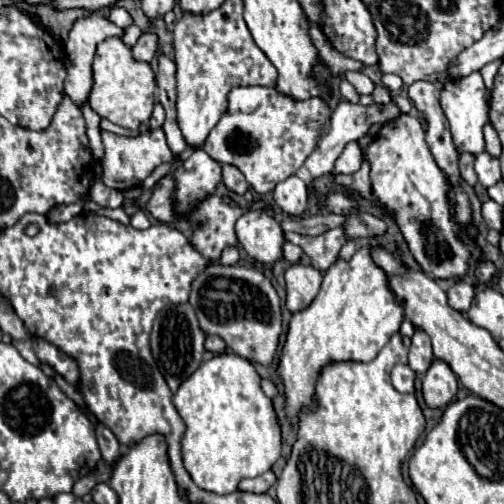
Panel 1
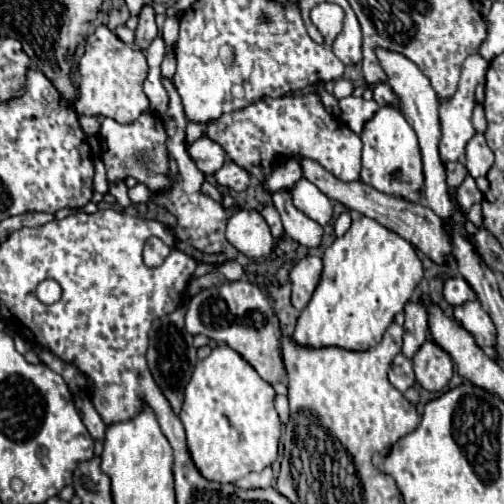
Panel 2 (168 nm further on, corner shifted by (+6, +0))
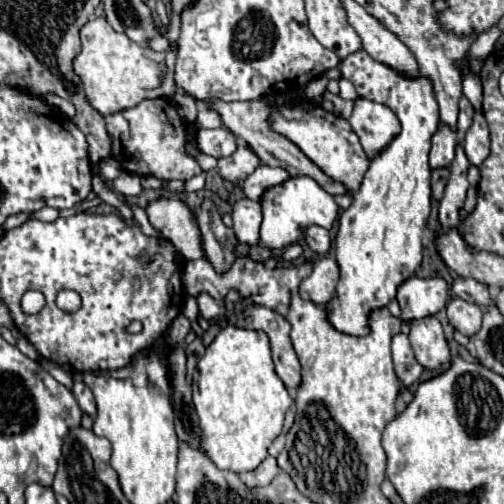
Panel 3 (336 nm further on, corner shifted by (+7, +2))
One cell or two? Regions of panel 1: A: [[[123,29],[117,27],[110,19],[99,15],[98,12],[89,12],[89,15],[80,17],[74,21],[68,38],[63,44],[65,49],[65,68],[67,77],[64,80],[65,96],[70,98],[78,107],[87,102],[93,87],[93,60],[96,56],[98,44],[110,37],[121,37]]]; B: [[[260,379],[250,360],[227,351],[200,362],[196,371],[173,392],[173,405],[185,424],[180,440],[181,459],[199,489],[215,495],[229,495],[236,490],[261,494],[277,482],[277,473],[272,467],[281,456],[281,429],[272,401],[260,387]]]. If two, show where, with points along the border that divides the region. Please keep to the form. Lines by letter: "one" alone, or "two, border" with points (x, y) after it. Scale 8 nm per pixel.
A: one
B: two, border (271, 470), (257, 476), (243, 478), (237, 484), (237, 489)

